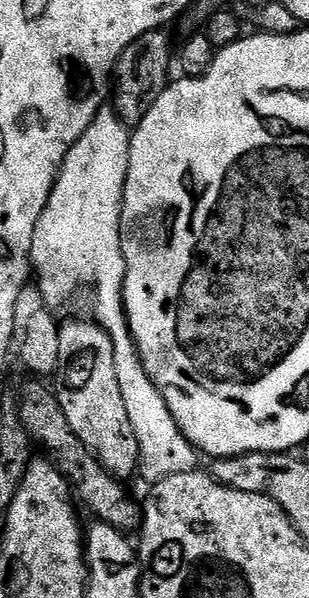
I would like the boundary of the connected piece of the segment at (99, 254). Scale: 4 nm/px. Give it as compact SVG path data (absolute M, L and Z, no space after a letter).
M115 107L101 108L86 134L70 146L56 175L46 210L42 210L38 226L34 226L32 272L35 287L53 310L60 310L63 304L70 303L75 292L92 288L91 315L114 342L118 386L126 401L126 414L130 414L130 426L134 426L134 434L138 434L138 476L145 480L145 485L151 486L162 478L170 478L170 474L197 471L198 453L182 434L178 422L174 422L174 414L170 414L162 394L148 377L128 329L128 315L124 313L126 258L120 241L120 215L131 149L129 125L120 121Z

